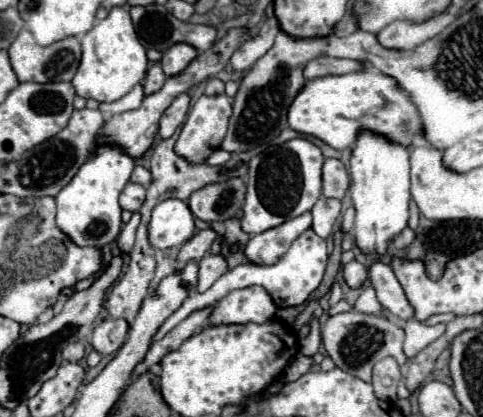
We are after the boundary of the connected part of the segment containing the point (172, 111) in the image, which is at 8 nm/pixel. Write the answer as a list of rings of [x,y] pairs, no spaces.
[[[181,94],[173,100],[173,104],[165,110],[161,116],[161,126],[159,126],[159,136],[161,138],[171,138],[173,132],[185,122],[185,116],[189,112],[189,94]]]

